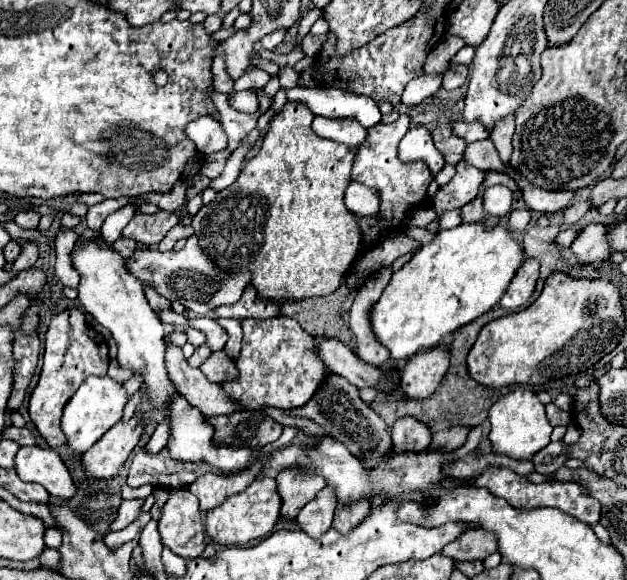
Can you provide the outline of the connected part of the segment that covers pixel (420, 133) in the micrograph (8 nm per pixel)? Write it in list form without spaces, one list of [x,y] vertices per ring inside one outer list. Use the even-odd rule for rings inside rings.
[[[422,126],[408,130],[408,134],[402,138],[402,142],[398,146],[398,154],[400,154],[402,162],[424,160],[428,164],[432,176],[436,176],[446,164],[444,158],[440,156],[440,152],[436,150],[430,132]]]

